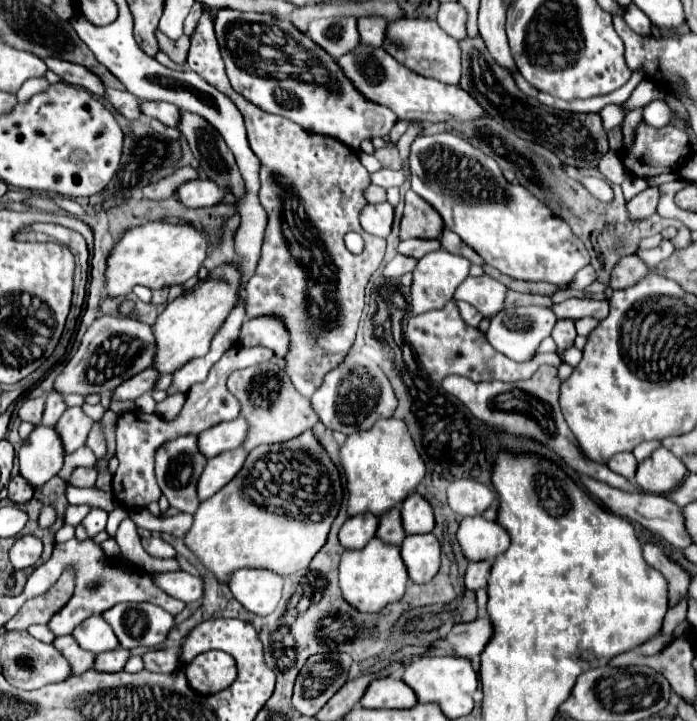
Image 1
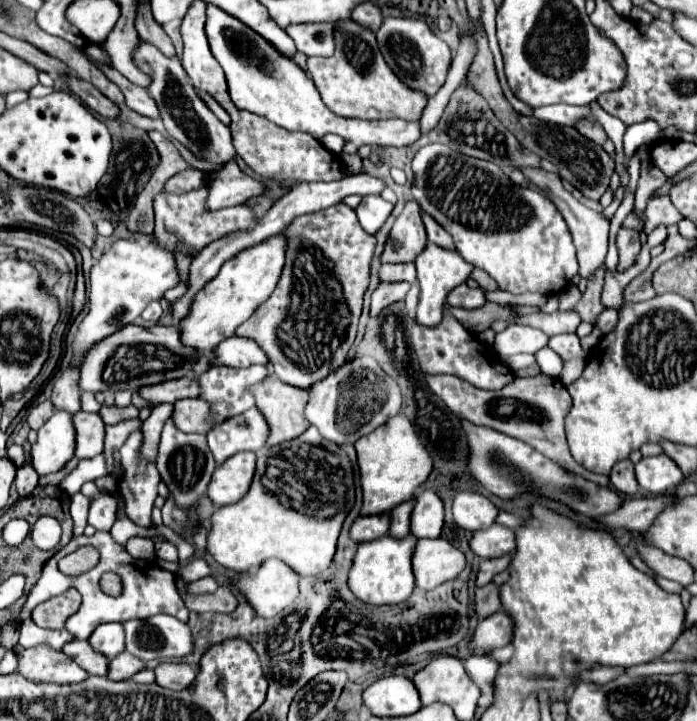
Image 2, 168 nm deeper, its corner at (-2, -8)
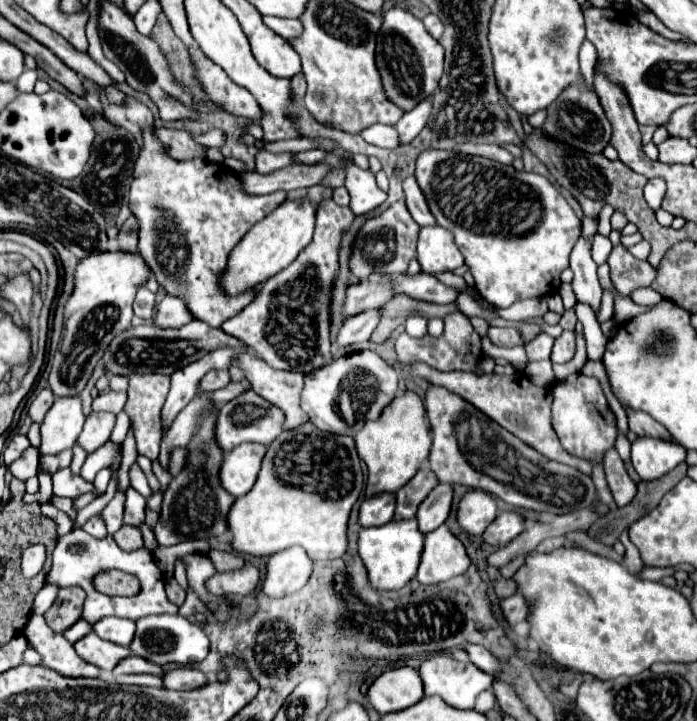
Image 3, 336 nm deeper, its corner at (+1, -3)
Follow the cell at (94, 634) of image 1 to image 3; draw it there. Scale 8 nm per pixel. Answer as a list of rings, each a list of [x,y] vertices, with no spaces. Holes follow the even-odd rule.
[[[110,616],[110,618],[104,618],[104,620],[98,620],[94,624],[94,632],[108,640],[108,642],[114,642],[114,644],[120,644],[120,646],[128,646],[132,642],[132,636],[134,636],[134,622],[132,620],[126,620],[126,618],[116,618],[116,616]]]

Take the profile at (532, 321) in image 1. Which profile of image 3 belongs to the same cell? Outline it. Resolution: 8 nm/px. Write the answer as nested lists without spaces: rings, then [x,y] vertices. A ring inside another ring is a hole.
[[[492,326],[488,330],[488,338],[496,346],[504,346],[504,348],[514,348],[514,346],[524,344],[524,340],[520,340],[520,330],[518,328],[496,328],[496,326]]]

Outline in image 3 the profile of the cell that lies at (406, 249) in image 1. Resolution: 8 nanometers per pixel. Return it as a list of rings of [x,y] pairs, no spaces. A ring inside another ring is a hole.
[[[372,272],[368,278],[352,284],[348,288],[348,298],[346,298],[346,308],[344,308],[346,316],[354,316],[358,312],[380,308],[382,304],[386,304],[394,296],[392,288],[388,288],[390,278],[392,276]]]

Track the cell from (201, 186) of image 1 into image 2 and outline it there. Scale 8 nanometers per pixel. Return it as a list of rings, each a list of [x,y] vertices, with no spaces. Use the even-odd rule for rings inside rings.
[[[229,161],[225,167],[215,171],[209,181],[207,209],[223,209],[233,205],[243,205],[249,199],[265,191],[265,179],[255,179],[245,175],[235,161]]]

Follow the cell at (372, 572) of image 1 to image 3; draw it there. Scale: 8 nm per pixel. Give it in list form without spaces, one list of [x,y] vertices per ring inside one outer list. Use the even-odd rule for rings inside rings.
[[[416,520],[388,522],[388,524],[378,526],[378,528],[360,530],[358,554],[366,566],[368,582],[372,584],[372,588],[376,588],[376,590],[404,588],[416,576],[422,546],[424,546],[424,534],[418,530]]]

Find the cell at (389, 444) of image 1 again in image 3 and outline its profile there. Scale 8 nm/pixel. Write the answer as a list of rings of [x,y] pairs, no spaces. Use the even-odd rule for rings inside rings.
[[[404,392],[394,398],[374,422],[368,422],[356,434],[356,450],[368,468],[366,498],[372,498],[382,492],[398,492],[428,458],[432,446],[430,430],[426,424],[426,408],[418,394]]]

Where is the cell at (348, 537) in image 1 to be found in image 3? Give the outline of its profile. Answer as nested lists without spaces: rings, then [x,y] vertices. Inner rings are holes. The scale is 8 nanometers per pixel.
[[[380,494],[380,496],[372,496],[372,498],[364,500],[360,506],[358,524],[362,528],[388,524],[394,516],[394,504],[396,504],[394,494]]]

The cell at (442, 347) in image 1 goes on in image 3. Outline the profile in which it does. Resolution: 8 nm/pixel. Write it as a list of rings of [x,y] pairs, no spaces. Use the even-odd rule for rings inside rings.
[[[454,312],[448,314],[444,318],[444,334],[438,338],[432,336],[422,336],[422,338],[412,338],[406,332],[400,334],[400,338],[396,340],[396,352],[398,352],[398,362],[426,362],[428,366],[436,368],[436,370],[466,370],[466,372],[474,372],[474,374],[484,374],[480,370],[480,360],[482,360],[482,348],[480,348],[480,336],[476,334],[476,330],[472,328],[470,320],[462,314],[462,312]]]

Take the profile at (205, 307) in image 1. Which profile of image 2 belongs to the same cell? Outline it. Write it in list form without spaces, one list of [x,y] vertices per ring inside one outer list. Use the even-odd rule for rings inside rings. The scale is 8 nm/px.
[[[279,233],[275,237],[269,237],[267,241],[261,241],[259,245],[243,249],[227,263],[223,263],[219,275],[195,295],[187,319],[179,323],[183,343],[193,349],[199,349],[201,353],[209,353],[223,339],[231,337],[235,329],[243,321],[247,321],[247,317],[251,317],[251,313],[273,293],[281,269],[285,265],[285,249],[285,237],[281,237]]]

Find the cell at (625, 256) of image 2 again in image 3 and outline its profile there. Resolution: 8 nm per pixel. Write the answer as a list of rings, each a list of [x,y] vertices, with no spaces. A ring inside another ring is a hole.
[[[622,244],[612,248],[608,256],[608,266],[616,290],[624,296],[630,296],[634,288],[650,286],[656,278],[656,270],[646,260],[636,260]]]

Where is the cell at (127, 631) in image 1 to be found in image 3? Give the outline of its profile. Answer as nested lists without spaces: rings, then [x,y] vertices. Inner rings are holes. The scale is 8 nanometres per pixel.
[[[162,614],[162,616],[144,616],[136,620],[136,636],[128,648],[132,650],[132,654],[162,666],[168,662],[176,662],[176,664],[200,662],[208,654],[208,644],[210,642],[198,624],[190,622],[180,614]]]

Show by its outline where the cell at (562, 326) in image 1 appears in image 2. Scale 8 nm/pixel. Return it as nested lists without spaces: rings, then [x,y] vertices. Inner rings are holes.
[[[575,333],[551,337],[549,347],[563,359],[561,377],[579,377],[583,373],[583,367],[587,365],[587,353],[581,349]]]

